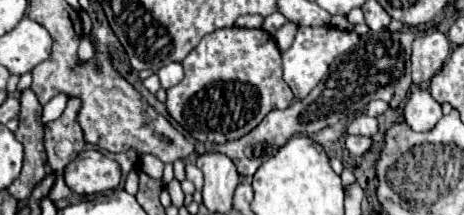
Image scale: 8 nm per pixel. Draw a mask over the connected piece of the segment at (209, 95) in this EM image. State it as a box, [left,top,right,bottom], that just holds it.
[166,28,294,144]

